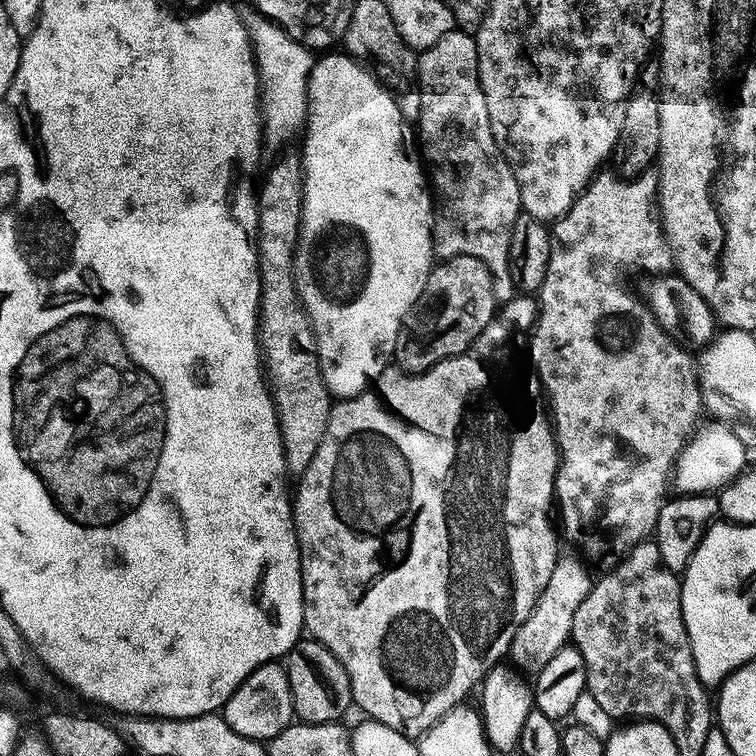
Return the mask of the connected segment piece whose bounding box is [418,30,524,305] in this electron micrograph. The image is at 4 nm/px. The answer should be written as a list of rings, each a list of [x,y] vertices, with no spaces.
[[[459,30],[447,35],[438,45],[428,48],[419,57],[420,89],[422,90],[422,114],[418,121],[418,144],[422,149],[422,160],[430,173],[430,188],[434,193],[434,211],[436,213],[436,226],[434,229],[434,252],[441,261],[452,260],[456,256],[469,256],[478,258],[490,270],[492,279],[496,282],[496,299],[501,305],[510,303],[517,295],[516,283],[512,280],[510,270],[510,246],[512,245],[512,228],[520,221],[524,203],[518,186],[518,178],[509,166],[508,160],[502,154],[498,142],[494,138],[494,130],[490,126],[490,110],[486,103],[485,92],[482,90],[480,80],[480,59],[478,58],[477,42],[471,33]]]

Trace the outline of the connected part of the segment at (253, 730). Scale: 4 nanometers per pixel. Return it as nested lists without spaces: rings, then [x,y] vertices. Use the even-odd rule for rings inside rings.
[[[264,662],[253,667],[235,685],[234,691],[227,699],[223,701],[225,704],[222,715],[230,726],[230,730],[234,730],[234,734],[242,734],[242,738],[270,742],[278,738],[278,734],[291,728],[296,720],[288,675],[283,666],[276,662]],[[228,698],[229,700],[226,701]]]

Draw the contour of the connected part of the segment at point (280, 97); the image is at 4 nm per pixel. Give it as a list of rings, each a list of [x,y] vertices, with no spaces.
[[[267,19],[251,21],[250,37],[258,53],[258,75],[262,85],[264,142],[269,149],[284,148],[305,131],[308,118],[308,80],[314,67],[313,53],[286,34],[279,24]]]

